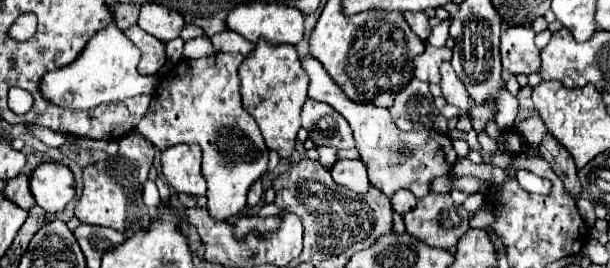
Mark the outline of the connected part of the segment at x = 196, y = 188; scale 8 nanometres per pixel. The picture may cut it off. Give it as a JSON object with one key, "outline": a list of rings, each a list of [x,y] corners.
{"outline":[[[176,144],[162,152],[162,172],[176,192],[206,194],[206,180],[200,162],[202,148],[196,144]]]}

